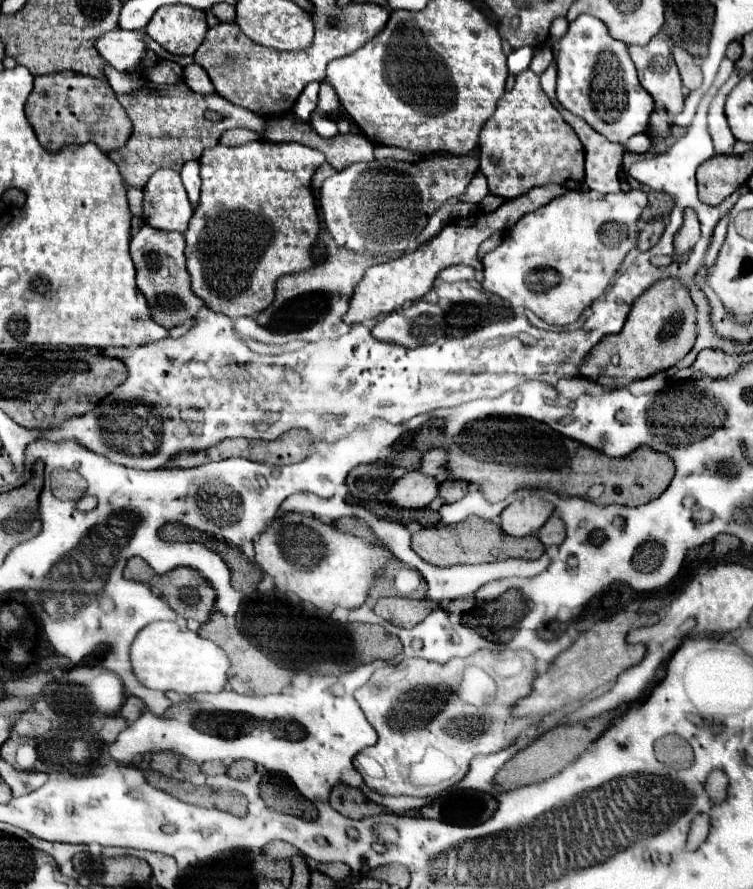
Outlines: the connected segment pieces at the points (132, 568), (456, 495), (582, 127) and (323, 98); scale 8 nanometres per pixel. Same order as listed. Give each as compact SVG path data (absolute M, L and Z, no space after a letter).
M132 557L132 559L128 559L128 563L126 563L124 577L126 577L126 579L134 579L134 581L142 581L142 583L150 583L150 581L156 577L156 573L150 569L150 565L148 565L144 559Z
M444 481L440 485L440 497L444 499L444 503L454 503L458 499L462 499L468 493L468 483L456 483L456 481Z
M555 98L553 105L558 107L562 117L570 123L570 127L576 131L584 145L586 153L586 177L584 183L598 191L598 193L618 193L620 181L618 181L618 169L622 165L622 157L626 153L624 145L610 143L606 137L596 133L582 117L572 115L570 111L564 111L562 105L558 105Z
M324 79L320 83L320 99L318 99L318 109L322 109L324 113L336 113L340 107L340 101L336 97L336 91L328 85L328 81Z

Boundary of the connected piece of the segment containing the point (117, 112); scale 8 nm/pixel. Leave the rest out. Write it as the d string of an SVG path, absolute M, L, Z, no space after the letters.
M74 71L36 77L34 89L26 101L26 117L34 125L38 141L48 151L58 151L68 143L78 145L94 141L104 153L110 153L112 149L122 147L132 133L130 119L108 81Z

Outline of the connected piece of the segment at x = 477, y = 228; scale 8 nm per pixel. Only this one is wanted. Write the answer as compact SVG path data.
M556 183L536 187L536 189L524 193L520 197L516 197L516 199L504 201L492 213L478 213L478 215L470 215L468 219L458 219L458 221L448 223L434 239L420 245L412 253L404 253L402 257L398 257L394 261L368 267L362 281L356 285L356 289L354 289L354 293L350 297L350 307L348 307L346 315L342 317L342 321L348 323L348 325L362 323L366 319L376 319L382 313L392 313L398 307L402 307L406 301L422 299L432 289L436 275L442 269L450 267L450 265L464 263L464 265L470 265L474 269L482 269L482 263L478 259L478 249L480 249L482 241L486 241L488 237L492 237L498 231L510 229L522 215L550 203L554 197L564 195L566 191L568 191L566 185L556 185Z

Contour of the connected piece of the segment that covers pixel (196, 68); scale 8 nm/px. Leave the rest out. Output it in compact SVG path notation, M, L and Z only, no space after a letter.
M196 63L184 67L184 81L192 91L202 93L202 95L210 95L214 91L214 85L212 85L208 73Z

